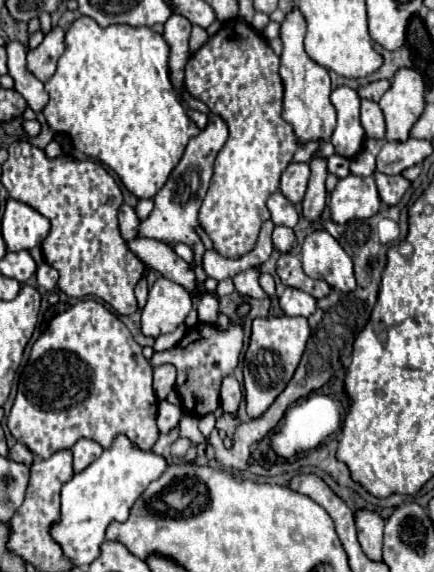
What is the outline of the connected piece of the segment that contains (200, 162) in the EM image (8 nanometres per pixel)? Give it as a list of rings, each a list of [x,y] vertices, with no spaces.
[[[209,114],[209,122],[207,126],[189,140],[187,148],[185,148],[185,154],[181,158],[181,162],[173,168],[167,184],[157,192],[157,196],[153,198],[155,202],[155,208],[151,212],[151,216],[147,220],[141,222],[139,226],[139,234],[141,236],[147,236],[147,238],[155,238],[155,240],[161,240],[161,242],[167,242],[167,244],[177,244],[177,242],[185,242],[187,246],[191,246],[194,253],[194,261],[197,262],[197,268],[195,269],[196,279],[199,283],[199,291],[204,291],[204,282],[207,279],[207,275],[201,266],[201,258],[203,252],[205,252],[205,246],[201,244],[197,232],[195,232],[195,226],[197,226],[197,212],[201,208],[201,202],[207,194],[207,188],[209,188],[209,180],[213,176],[213,162],[215,162],[215,156],[219,154],[219,150],[223,148],[227,140],[227,124],[221,116],[217,114]]]

